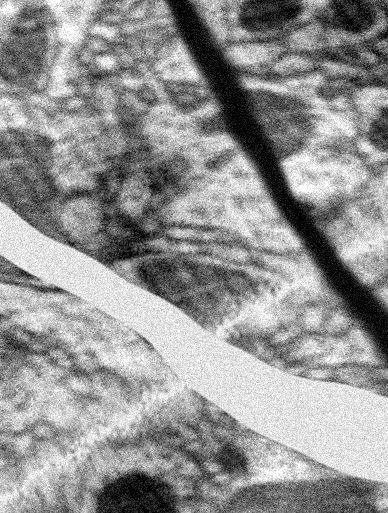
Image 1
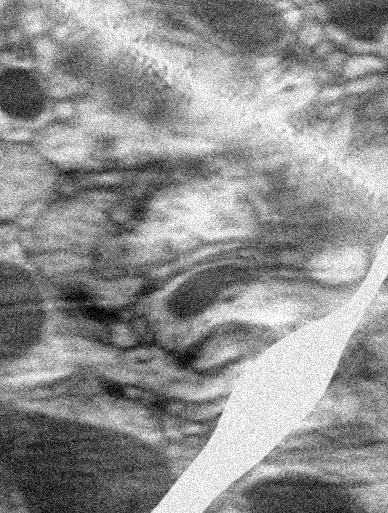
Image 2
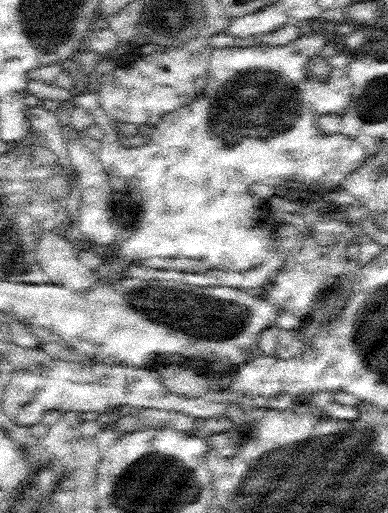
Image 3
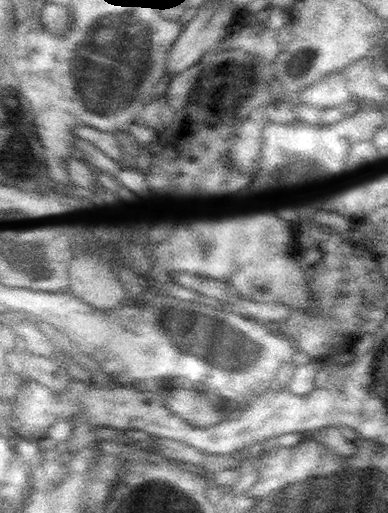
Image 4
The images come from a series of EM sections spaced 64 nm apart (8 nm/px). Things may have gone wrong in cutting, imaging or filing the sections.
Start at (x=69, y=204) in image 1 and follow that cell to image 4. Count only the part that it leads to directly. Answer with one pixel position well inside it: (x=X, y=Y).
(x=89, y=280)

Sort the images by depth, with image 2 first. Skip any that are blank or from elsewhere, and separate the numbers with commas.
2, 4, 3, 1

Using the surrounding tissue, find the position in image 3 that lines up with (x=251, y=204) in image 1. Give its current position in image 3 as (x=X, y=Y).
(x=208, y=230)

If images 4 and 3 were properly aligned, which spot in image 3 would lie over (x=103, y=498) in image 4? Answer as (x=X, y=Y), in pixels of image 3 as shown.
(x=99, y=476)

